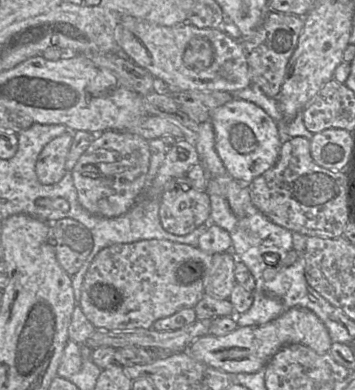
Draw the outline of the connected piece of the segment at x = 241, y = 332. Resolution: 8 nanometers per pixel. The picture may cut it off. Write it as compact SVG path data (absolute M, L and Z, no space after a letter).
M293 307L264 325L239 326L225 336L201 336L193 341L184 352L228 374L255 373L263 369L283 346L292 343L305 345L323 355L329 352L333 342L328 329L315 313L307 308Z

